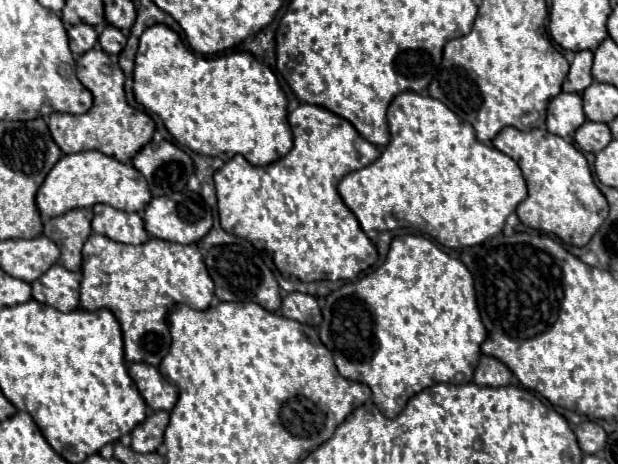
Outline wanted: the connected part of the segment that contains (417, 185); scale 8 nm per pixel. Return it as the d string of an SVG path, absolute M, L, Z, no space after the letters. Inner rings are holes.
M402 92L388 108L390 142L380 158L362 170L350 172L338 184L338 192L346 206L356 214L364 232L386 230L400 226L396 216L406 216L408 228L432 238L446 248L466 248L482 244L484 240L502 232L506 218L528 196L526 182L518 164L504 152L482 144L470 122L458 118L446 104L432 96Z

